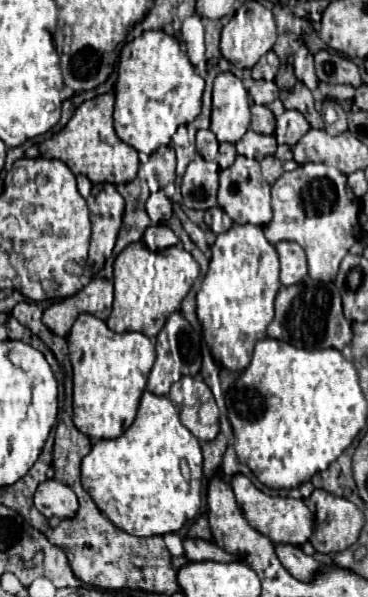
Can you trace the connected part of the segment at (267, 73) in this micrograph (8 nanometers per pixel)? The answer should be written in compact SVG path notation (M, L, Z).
M272 50L269 51L267 54L263 55L251 69L253 79L273 81L279 68L279 64L280 62L277 55Z

